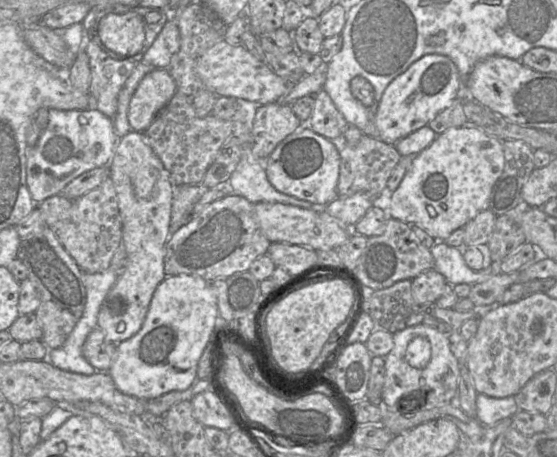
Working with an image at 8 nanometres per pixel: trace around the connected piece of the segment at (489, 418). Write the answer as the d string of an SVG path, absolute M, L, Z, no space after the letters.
M479 393L476 405L476 418L484 426L497 424L501 420L511 418L519 411L513 396L496 398Z

